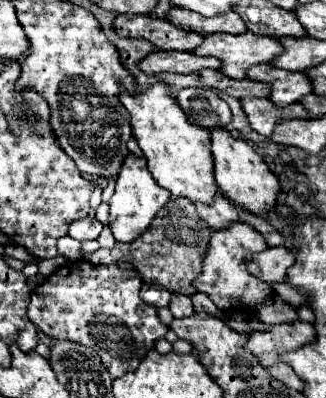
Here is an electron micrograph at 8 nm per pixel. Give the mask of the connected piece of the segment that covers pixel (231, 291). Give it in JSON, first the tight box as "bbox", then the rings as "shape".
{"bbox":[193,221,271,309],"shape":[[[235,221],[225,229],[213,231],[211,239],[209,239],[209,247],[203,255],[203,265],[201,265],[201,273],[197,275],[197,279],[193,281],[193,287],[205,295],[209,295],[209,299],[221,309],[231,309],[231,307],[251,307],[257,303],[263,303],[271,293],[271,285],[265,281],[259,281],[257,277],[253,277],[245,263],[251,259],[251,255],[263,251],[263,247],[267,249],[267,243],[263,239],[263,235],[259,231],[255,231],[253,227],[249,227],[247,223]]]}

